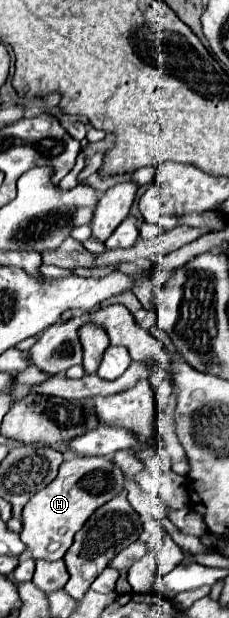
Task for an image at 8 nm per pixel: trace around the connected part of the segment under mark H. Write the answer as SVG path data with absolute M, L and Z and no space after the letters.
M73 457L63 461L59 475L43 491L35 493L23 509L21 541L33 559L57 561L63 559L67 547L73 543L73 535L85 525L85 521L107 501L117 497L125 489L123 471L107 457Z

